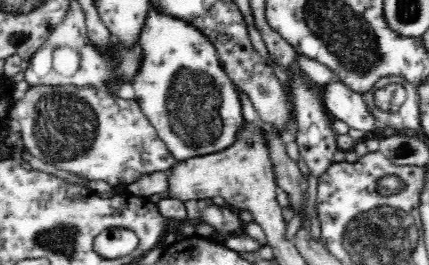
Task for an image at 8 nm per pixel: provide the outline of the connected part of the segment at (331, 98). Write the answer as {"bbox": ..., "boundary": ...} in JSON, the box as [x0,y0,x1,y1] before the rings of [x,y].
{"bbox":[322,81,386,137],"boundary":[[[335,81],[322,89],[322,103],[329,109],[329,113],[335,119],[341,119],[347,123],[350,128],[365,131],[370,137],[374,136],[375,131],[386,127],[370,112],[360,95],[350,92]]]}

